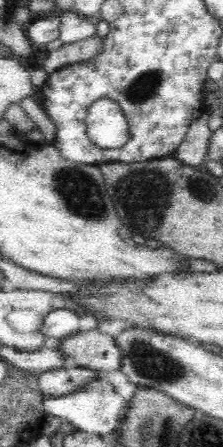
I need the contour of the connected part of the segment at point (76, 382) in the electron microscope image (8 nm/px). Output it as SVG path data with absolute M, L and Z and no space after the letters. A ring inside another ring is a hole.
M60 367L38 373L40 391L44 396L64 397L78 393L84 383L98 379L98 370L79 367Z

